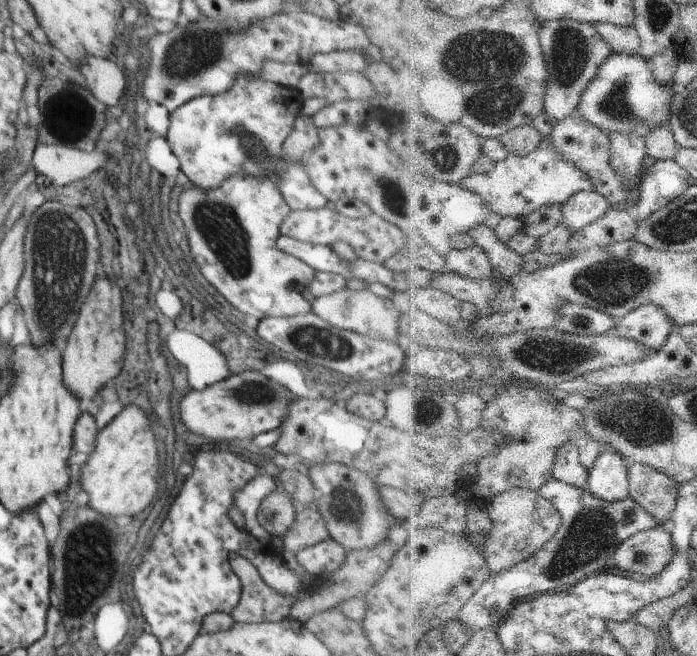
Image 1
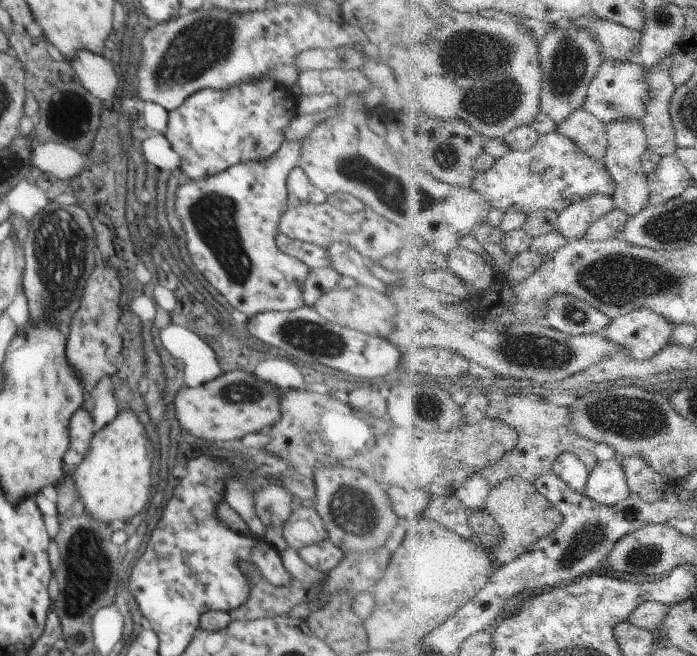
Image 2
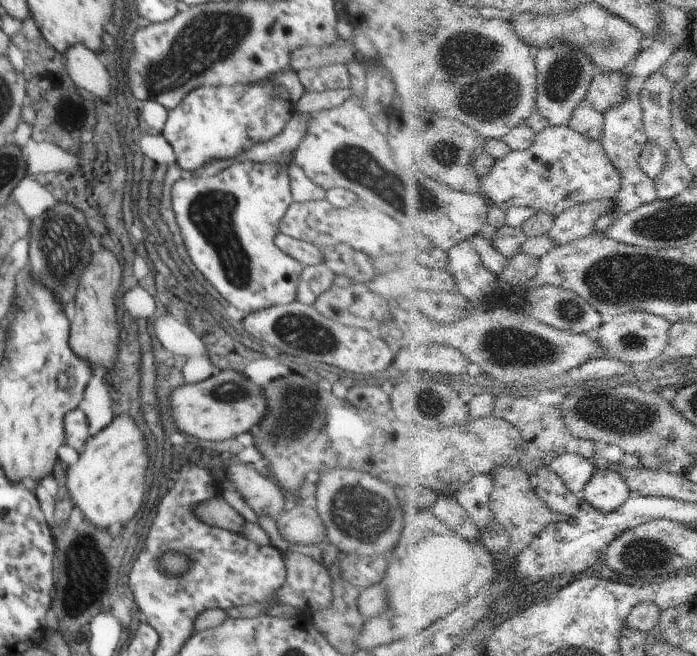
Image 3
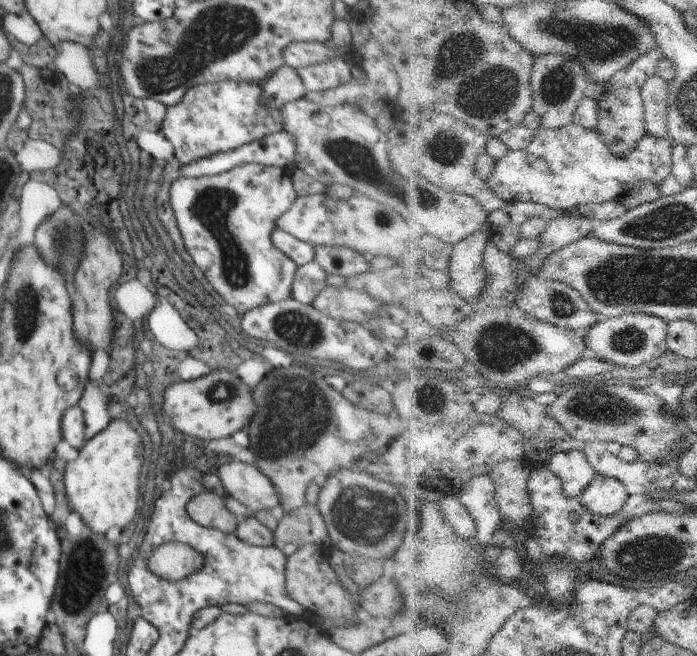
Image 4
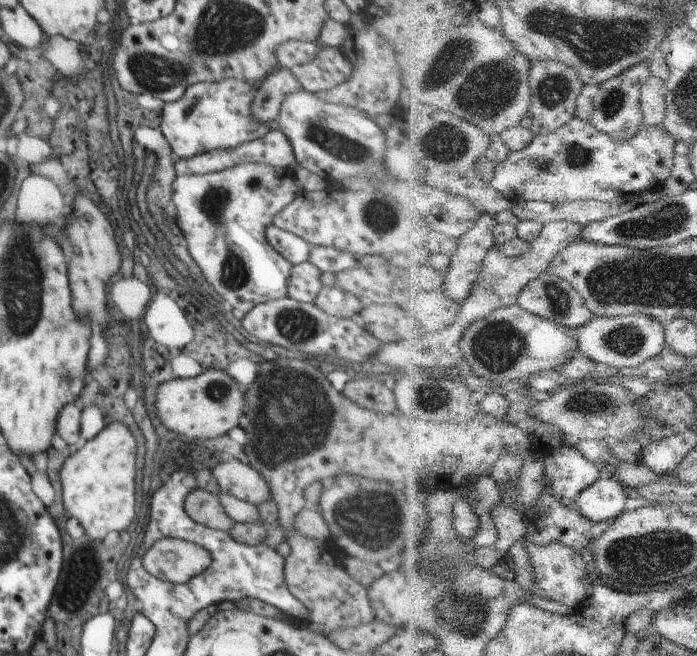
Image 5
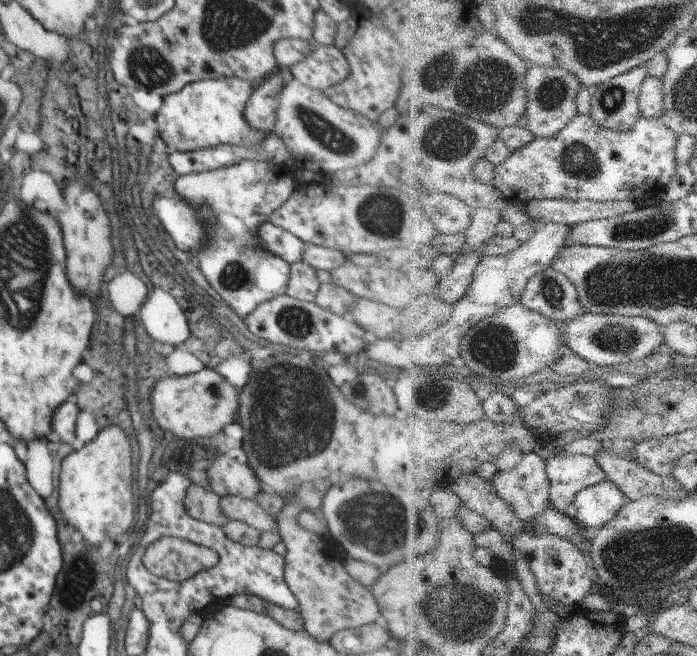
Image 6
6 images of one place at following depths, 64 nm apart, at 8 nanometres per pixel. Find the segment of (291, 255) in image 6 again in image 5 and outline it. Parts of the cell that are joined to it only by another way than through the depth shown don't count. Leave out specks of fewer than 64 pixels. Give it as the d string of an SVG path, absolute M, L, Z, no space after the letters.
M266 226L266 242L292 265L308 261L312 246L301 240L289 231L281 230L276 226Z

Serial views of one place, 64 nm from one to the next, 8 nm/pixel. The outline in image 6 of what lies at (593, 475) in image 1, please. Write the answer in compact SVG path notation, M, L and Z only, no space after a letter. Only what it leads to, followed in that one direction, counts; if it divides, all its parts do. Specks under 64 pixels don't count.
M609 479L601 484L586 488L578 494L573 503L573 517L583 527L606 527L616 519L620 510L629 504L631 499L622 488Z

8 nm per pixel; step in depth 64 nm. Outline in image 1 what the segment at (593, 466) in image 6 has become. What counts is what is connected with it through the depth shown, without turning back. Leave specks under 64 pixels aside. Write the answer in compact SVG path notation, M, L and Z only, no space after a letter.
M570 443L562 448L554 468L557 480L568 482L578 488L589 487L590 469L581 460L581 451L576 443Z

